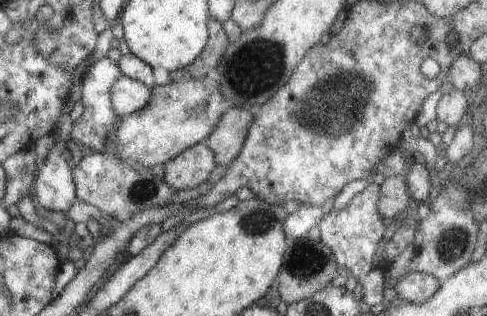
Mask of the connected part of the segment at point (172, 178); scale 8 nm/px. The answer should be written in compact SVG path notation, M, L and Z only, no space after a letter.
M202 143L195 144L165 164L163 181L176 190L195 188L208 182L217 166L213 151Z

